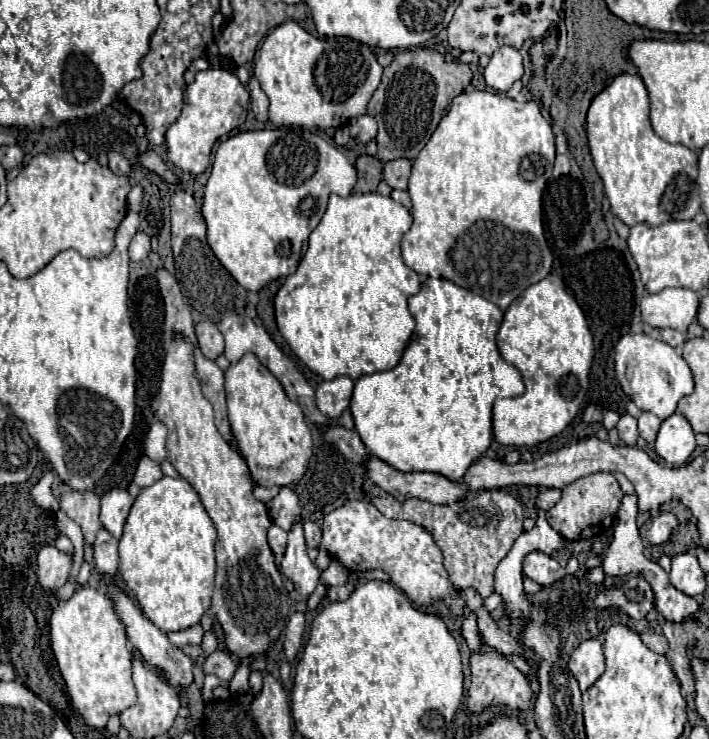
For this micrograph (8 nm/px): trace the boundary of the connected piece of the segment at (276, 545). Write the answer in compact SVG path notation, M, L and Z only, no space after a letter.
M273 524L269 528L269 536L267 538L269 538L269 546L271 546L273 554L275 554L275 560L281 562L283 552L285 552L285 546L287 546L287 532L283 528L279 528L279 526Z

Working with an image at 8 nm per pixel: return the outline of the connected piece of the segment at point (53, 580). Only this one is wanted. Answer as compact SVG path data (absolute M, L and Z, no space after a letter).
M45 546L37 556L37 580L45 590L57 590L69 578L73 554L61 552L55 546Z

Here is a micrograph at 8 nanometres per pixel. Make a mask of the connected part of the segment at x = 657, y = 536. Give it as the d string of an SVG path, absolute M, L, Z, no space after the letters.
M663 512L657 518L653 518L649 532L647 532L647 540L651 544L663 544L669 540L675 528L677 528L677 516L673 512Z

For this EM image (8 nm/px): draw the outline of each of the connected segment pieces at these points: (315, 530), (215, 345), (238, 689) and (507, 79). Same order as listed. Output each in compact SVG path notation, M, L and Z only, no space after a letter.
M305 522L305 538L307 538L307 548L319 548L321 530L315 522Z
M201 320L195 324L195 334L197 334L197 342L199 342L199 350L215 360L219 354L223 354L225 350L225 338L219 332L217 324L211 320Z
M241 665L235 672L233 678L230 681L229 690L233 694L246 693L248 689L249 677L251 672L250 666Z
M503 46L499 48L487 68L483 70L483 78L487 82L489 88L493 88L495 92L507 92L515 80L519 80L523 76L523 60L521 54L511 48L511 46Z

